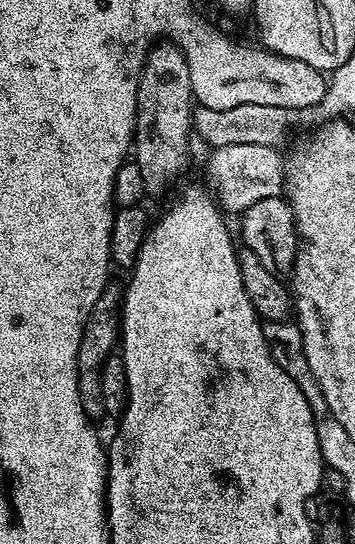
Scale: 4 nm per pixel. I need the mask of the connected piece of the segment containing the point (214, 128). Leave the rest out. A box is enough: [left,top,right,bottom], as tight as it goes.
[192,101,333,148]

